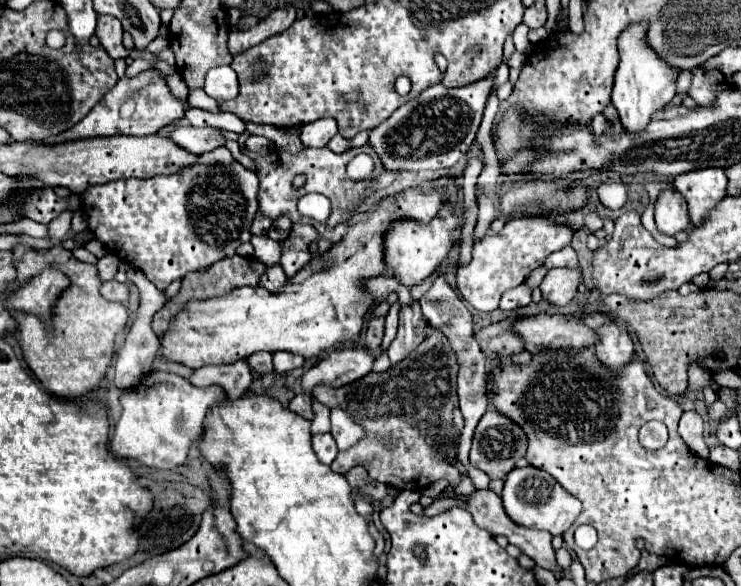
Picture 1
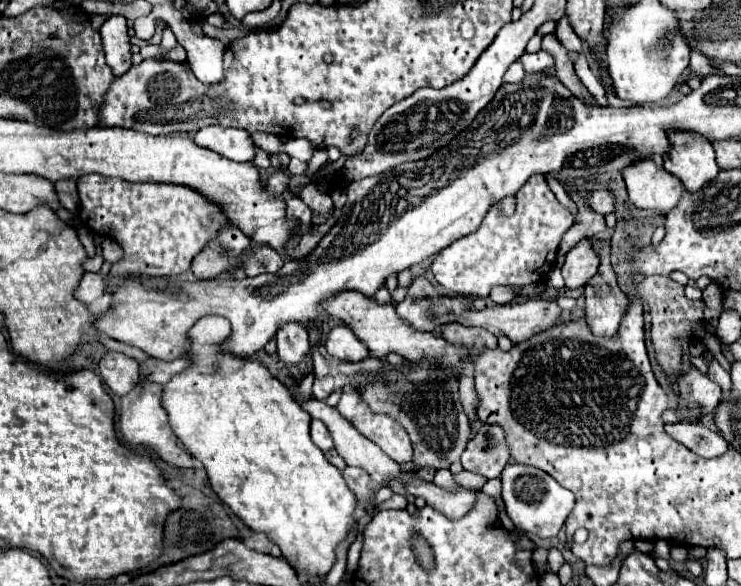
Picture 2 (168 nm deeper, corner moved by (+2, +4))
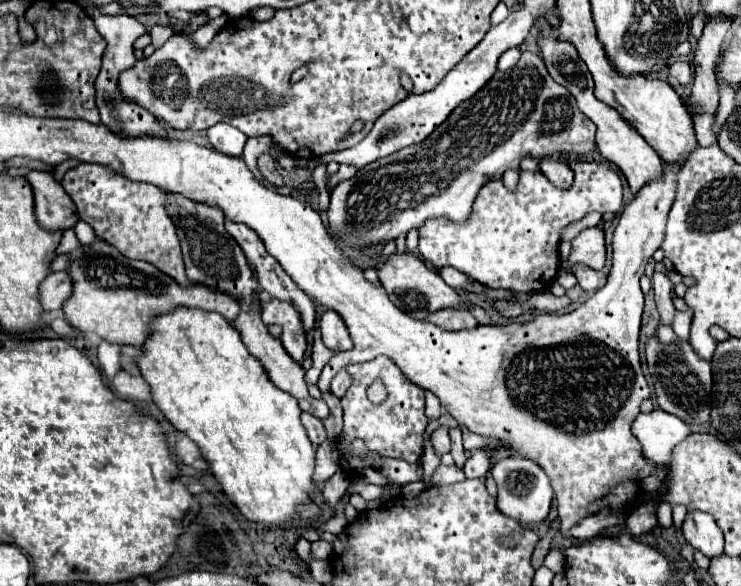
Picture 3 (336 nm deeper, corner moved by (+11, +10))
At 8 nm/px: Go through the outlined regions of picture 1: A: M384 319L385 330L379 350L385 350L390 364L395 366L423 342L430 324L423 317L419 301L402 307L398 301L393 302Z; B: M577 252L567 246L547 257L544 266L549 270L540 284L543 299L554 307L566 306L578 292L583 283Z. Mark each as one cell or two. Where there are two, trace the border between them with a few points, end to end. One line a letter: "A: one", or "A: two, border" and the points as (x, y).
A: two, border (401, 307), (397, 317), (397, 331), (386, 351)
B: two, border (579, 269), (552, 267), (549, 270)

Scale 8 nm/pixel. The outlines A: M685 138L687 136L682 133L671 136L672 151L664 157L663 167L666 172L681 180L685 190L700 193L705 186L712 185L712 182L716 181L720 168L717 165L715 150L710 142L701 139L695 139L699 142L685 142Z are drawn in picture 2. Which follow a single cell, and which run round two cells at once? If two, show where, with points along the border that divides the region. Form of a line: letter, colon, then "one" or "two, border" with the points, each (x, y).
A: one

